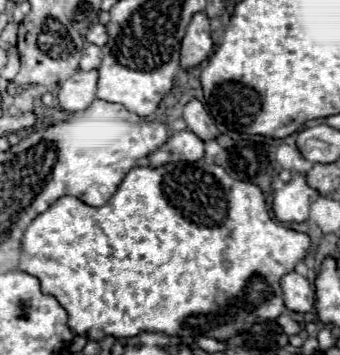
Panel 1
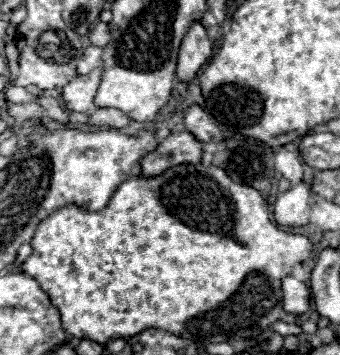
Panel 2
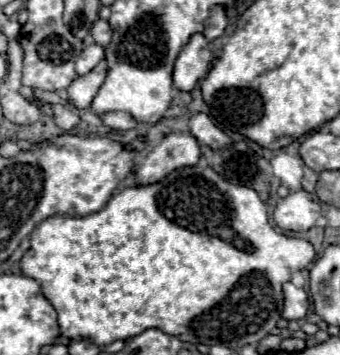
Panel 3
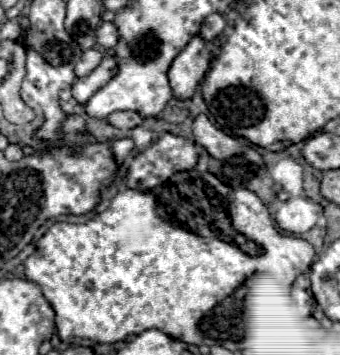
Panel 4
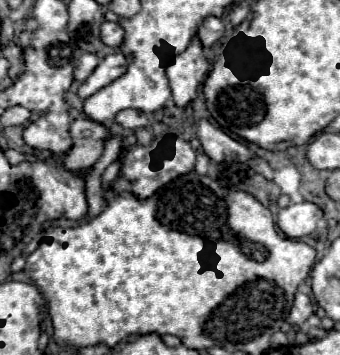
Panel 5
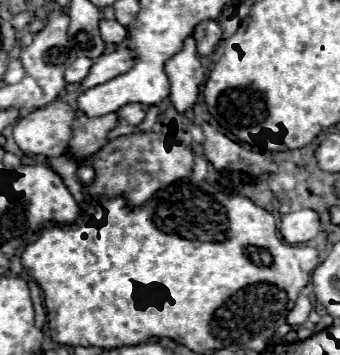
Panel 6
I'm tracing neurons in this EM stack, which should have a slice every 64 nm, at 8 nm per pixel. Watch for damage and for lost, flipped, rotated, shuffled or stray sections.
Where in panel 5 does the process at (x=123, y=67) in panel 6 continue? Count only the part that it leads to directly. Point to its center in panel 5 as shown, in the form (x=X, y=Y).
(x=112, y=67)

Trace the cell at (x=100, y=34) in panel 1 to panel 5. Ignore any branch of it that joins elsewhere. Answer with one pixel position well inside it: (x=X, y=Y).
(x=112, y=35)

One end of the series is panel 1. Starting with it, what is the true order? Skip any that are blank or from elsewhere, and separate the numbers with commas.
1, 2, 3, 4, 5, 6

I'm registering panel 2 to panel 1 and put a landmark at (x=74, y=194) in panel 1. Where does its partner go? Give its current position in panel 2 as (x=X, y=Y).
(x=78, y=197)

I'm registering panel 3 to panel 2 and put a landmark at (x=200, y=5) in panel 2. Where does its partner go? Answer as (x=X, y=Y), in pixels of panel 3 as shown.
(x=201, y=10)

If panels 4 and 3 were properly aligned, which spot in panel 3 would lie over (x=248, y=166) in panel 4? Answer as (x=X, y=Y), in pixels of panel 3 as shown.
(x=246, y=165)

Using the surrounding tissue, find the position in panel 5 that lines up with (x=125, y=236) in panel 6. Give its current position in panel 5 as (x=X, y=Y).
(x=129, y=237)

